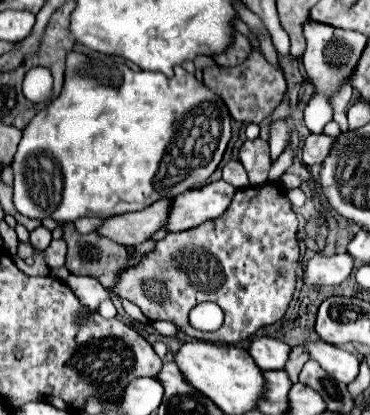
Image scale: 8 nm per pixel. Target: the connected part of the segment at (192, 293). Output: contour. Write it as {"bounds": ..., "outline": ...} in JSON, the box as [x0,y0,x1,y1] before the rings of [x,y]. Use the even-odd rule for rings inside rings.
{"bounds":[111,182,299,344],"outline":[[[265,182],[261,186],[249,186],[237,190],[229,208],[219,218],[207,220],[205,224],[199,224],[191,230],[167,234],[163,240],[155,244],[151,252],[147,252],[135,266],[127,268],[119,276],[111,292],[137,304],[149,320],[173,322],[181,332],[185,332],[191,338],[203,342],[223,342],[223,344],[235,344],[247,340],[259,328],[281,320],[291,302],[297,278],[295,270],[299,264],[297,228],[299,222],[293,212],[293,206],[277,182]],[[205,300],[219,304],[221,310],[225,312],[225,322],[215,332],[201,332],[189,324],[191,308],[195,308],[199,302]]]}

